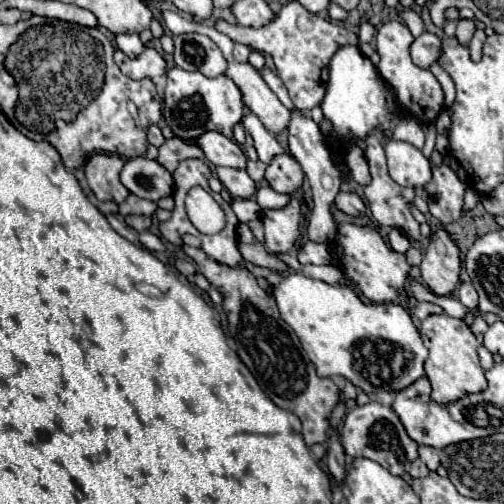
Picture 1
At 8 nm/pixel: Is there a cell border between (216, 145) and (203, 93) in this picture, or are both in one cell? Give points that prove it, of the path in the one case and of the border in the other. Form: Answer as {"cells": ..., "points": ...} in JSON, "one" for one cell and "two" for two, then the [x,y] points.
{"cells":"two","points":[[192,144],[192,138],[203,134],[207,129],[217,130],[220,134],[233,139]]}

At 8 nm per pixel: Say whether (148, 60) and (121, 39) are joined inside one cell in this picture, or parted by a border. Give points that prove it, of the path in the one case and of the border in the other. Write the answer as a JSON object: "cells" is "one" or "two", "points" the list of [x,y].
{"cells":"two","points":[[116,48],[122,50],[126,56],[135,58],[142,54],[145,47]]}

